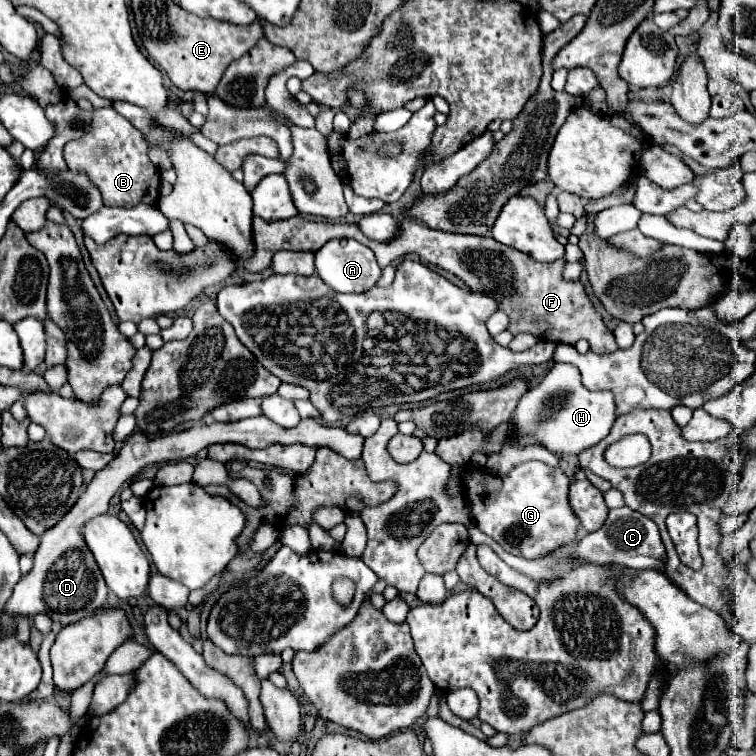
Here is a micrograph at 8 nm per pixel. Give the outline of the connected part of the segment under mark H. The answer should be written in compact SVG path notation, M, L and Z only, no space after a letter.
M556 363L540 385L522 395L512 417L514 423L512 443L518 445L538 443L548 451L576 455L582 449L588 449L602 441L610 433L614 421L616 421L614 393L586 389L580 383L580 373L574 365Z

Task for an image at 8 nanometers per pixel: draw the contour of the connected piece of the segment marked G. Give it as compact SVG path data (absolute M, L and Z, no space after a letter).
M542 461L520 463L510 473L504 473L504 475L492 475L488 471L478 473L478 469L470 469L470 471L464 471L462 483L464 483L464 493L480 495L480 503L470 505L472 515L478 523L478 529L484 531L486 535L490 535L498 545L504 547L504 551L508 551L512 555L522 555L526 559L536 559L536 557L542 557L546 553L556 551L562 545L572 543L574 537L576 537L578 519L574 517L574 513L568 505L568 485L570 485L570 481L562 471L558 471L552 477L550 467L544 465Z

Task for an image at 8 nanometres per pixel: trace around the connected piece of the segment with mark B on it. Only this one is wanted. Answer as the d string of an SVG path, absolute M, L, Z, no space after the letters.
M112 107L94 109L90 129L80 139L66 143L66 147L64 147L64 159L66 159L68 167L74 173L88 175L88 179L102 193L102 203L108 205L108 207L126 207L126 209L130 209L130 207L136 207L140 203L144 203L144 205L156 205L158 199L160 199L160 193L158 193L158 189L160 189L158 167L148 157L148 145L144 143L142 133L126 117L118 115Z

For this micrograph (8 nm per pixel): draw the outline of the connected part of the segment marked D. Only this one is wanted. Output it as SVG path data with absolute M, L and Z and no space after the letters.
M264 415L240 419L240 421L230 421L230 423L196 425L192 429L182 431L182 433L152 435L152 437L144 435L144 433L130 435L126 439L126 443L122 445L122 449L118 451L118 455L104 469L100 469L94 475L94 479L82 491L82 495L72 505L72 509L52 529L48 529L40 537L40 547L34 555L32 571L18 581L10 601L4 607L4 615L2 615L4 631L16 629L14 627L16 623L10 617L12 613L20 613L20 615L44 613L60 625L70 625L70 623L76 623L76 621L104 609L104 605L108 603L108 589L106 589L104 577L102 577L92 553L86 549L86 543L82 541L80 529L86 521L90 521L90 517L94 517L98 513L106 513L112 495L146 465L176 461L180 457L190 457L212 443L242 443L252 449L264 449L274 443L290 445L290 443L298 443L298 441L302 441L306 445L316 445L316 447L332 447L336 453L340 453L342 457L346 457L350 461L356 461L362 457L362 445L364 445L362 437L346 433L344 429L338 429L338 427L326 427L326 425L318 423L316 419L302 419L298 427L284 429L284 427L268 421Z

